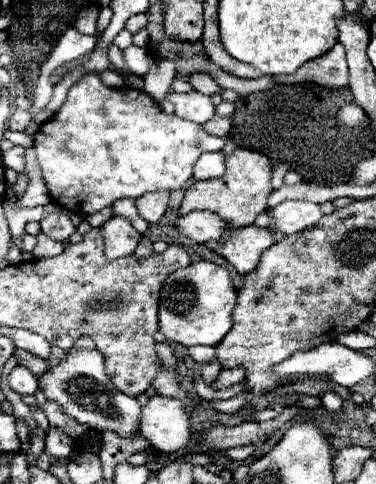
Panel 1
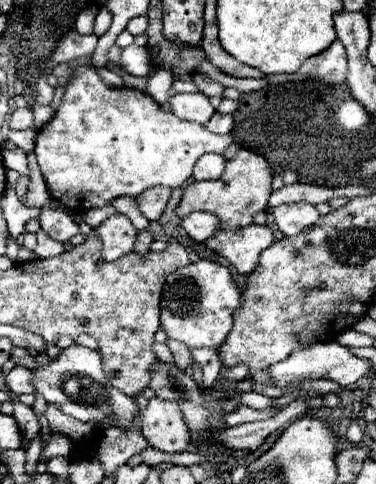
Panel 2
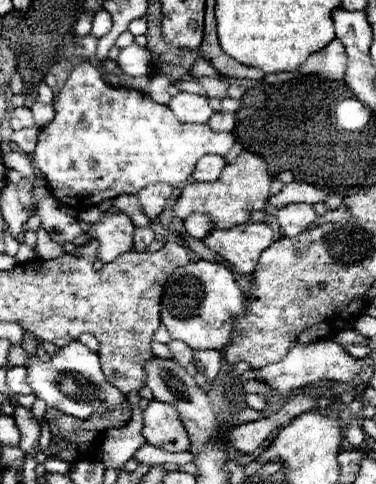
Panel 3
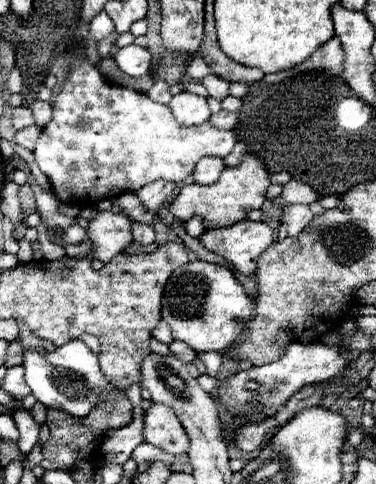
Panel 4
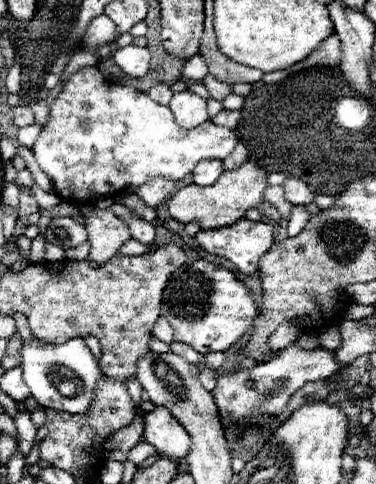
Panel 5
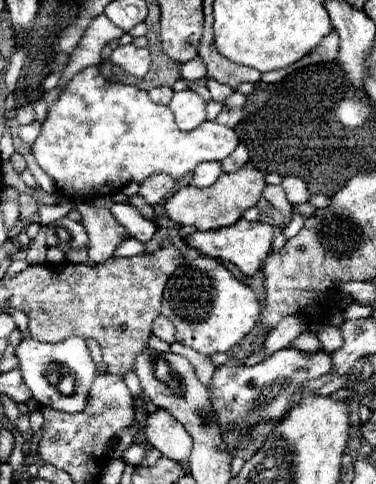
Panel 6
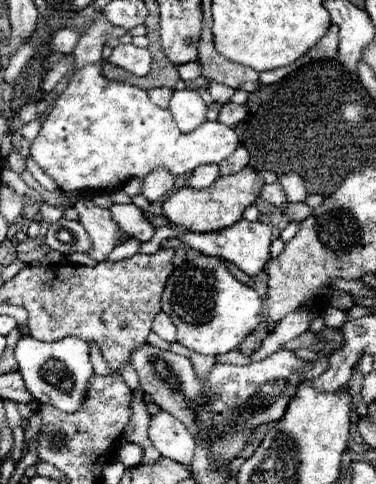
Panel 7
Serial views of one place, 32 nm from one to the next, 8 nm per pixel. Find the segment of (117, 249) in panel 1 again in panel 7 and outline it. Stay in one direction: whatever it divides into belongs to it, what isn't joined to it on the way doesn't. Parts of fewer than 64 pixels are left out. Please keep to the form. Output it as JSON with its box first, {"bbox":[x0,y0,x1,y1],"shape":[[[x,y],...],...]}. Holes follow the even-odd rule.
{"bbox":[76,198,120,262],"shape":[[[84,198],[76,202],[76,210],[80,212],[80,224],[84,224],[90,240],[92,240],[92,250],[88,256],[94,262],[104,262],[108,254],[114,250],[118,244],[120,236],[120,226],[112,220],[110,210],[98,208],[90,198]]]}

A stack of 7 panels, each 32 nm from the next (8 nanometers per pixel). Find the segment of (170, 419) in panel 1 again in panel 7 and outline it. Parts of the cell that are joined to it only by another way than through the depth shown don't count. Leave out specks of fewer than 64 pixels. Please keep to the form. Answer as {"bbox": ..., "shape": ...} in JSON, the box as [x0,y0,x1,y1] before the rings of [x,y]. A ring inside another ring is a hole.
{"bbox":[148,412,194,466],"shape":[[[158,412],[150,418],[148,438],[152,440],[154,448],[174,462],[180,462],[188,466],[194,456],[194,436],[188,432],[188,428],[176,420],[168,412]]]}

